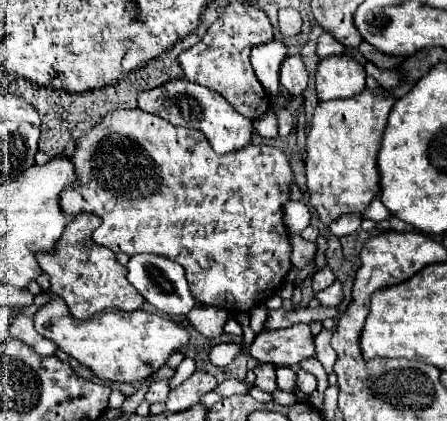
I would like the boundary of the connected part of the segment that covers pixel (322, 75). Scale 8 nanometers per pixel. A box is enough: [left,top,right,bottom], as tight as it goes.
[316,56,366,102]

